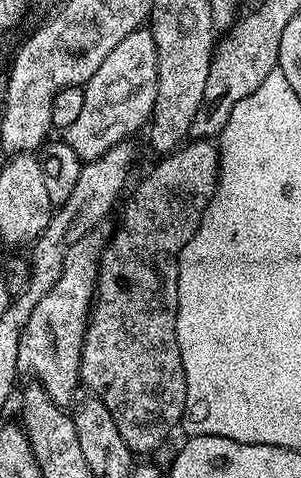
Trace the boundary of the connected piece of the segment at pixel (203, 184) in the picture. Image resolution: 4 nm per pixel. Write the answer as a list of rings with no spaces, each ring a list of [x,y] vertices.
[[[193,139],[182,144],[171,153],[164,154],[161,161],[141,182],[137,185],[137,190],[133,193],[133,198],[125,205],[125,210],[121,213],[121,222],[117,225],[117,230],[112,230],[111,236],[101,252],[101,264],[97,266],[97,292],[93,298],[93,308],[89,310],[89,322],[85,328],[85,338],[83,339],[81,351],[81,380],[82,386],[92,396],[97,397],[107,411],[111,413],[111,419],[118,428],[119,435],[123,438],[129,450],[135,455],[141,453],[152,454],[156,452],[164,443],[173,427],[184,420],[186,409],[186,375],[183,371],[183,363],[179,355],[179,343],[177,342],[177,304],[179,303],[179,271],[177,270],[177,256],[181,254],[181,248],[193,238],[197,228],[201,226],[201,217],[207,211],[211,203],[213,193],[217,189],[217,172],[221,166],[221,154],[218,146],[209,139]]]

